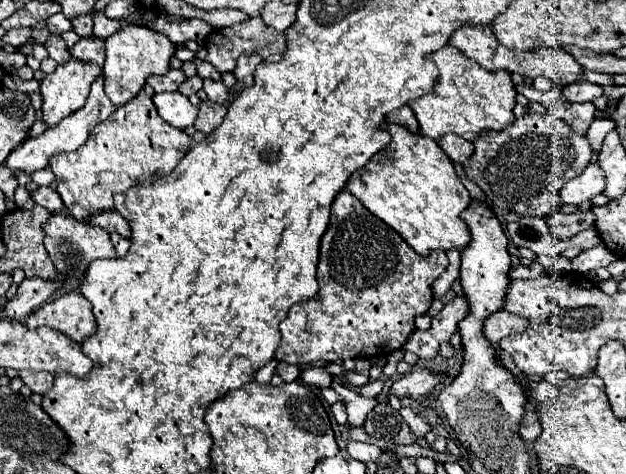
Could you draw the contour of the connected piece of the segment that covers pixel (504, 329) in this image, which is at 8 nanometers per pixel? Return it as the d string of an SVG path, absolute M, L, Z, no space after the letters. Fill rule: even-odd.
M501 310L491 314L484 320L482 334L486 334L486 338L491 343L496 344L509 334L524 332L528 326L529 322L525 318Z

